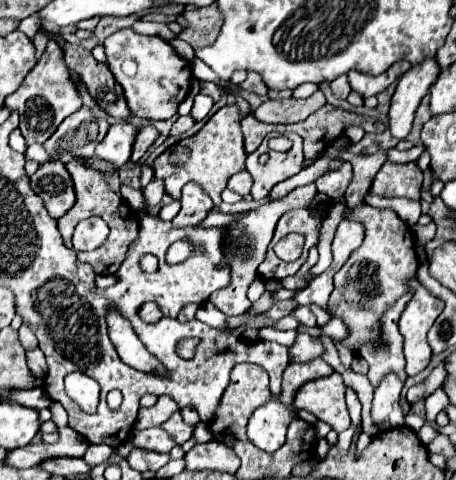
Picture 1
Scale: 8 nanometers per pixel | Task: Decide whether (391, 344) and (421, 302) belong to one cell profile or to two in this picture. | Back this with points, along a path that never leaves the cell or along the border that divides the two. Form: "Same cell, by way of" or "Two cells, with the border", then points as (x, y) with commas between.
Two cells, with the border (407, 376), (403, 352), (404, 336), (400, 333), (399, 322), (402, 313), (406, 310), (406, 305), (413, 297), (413, 293), (410, 291)

